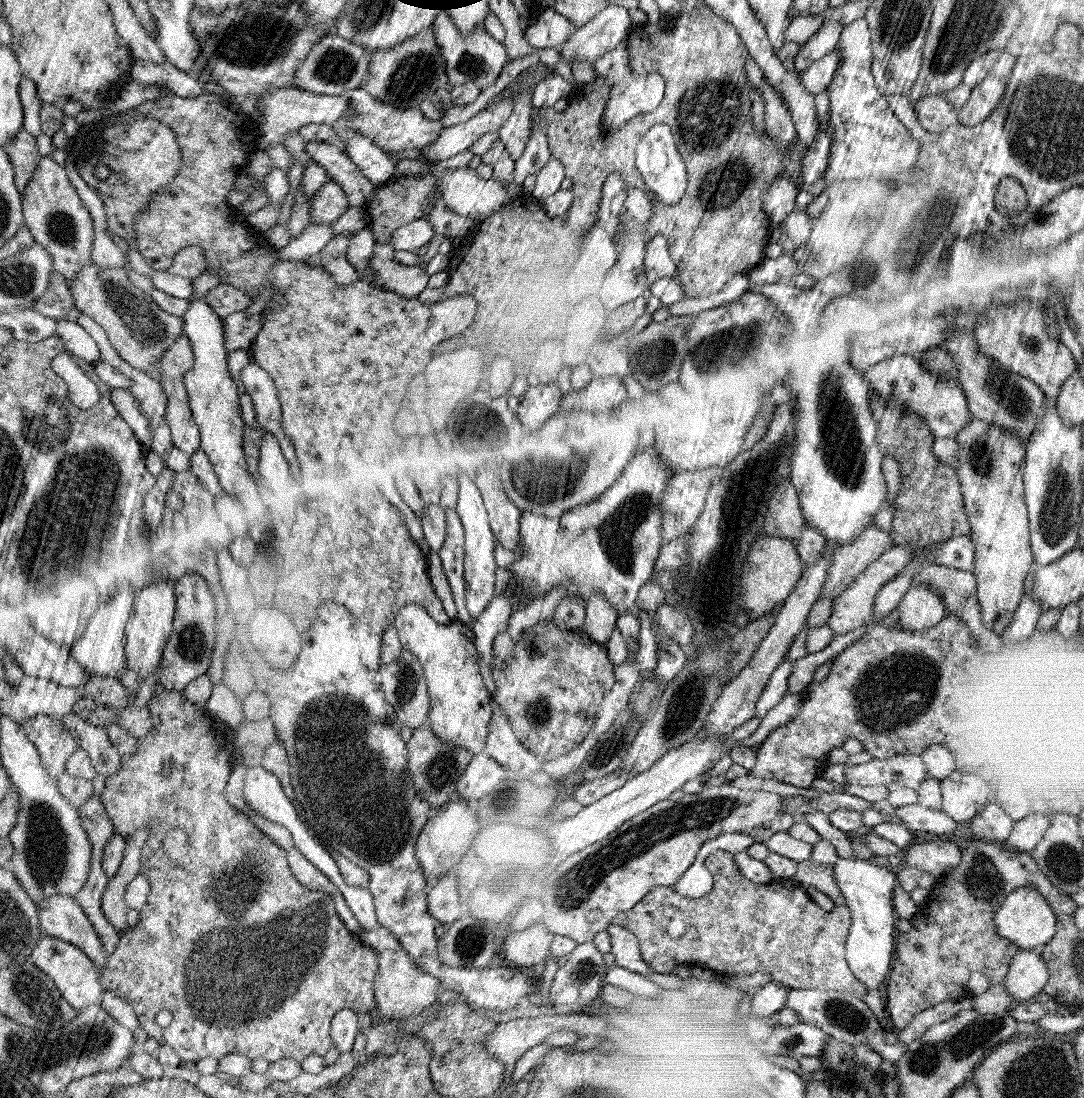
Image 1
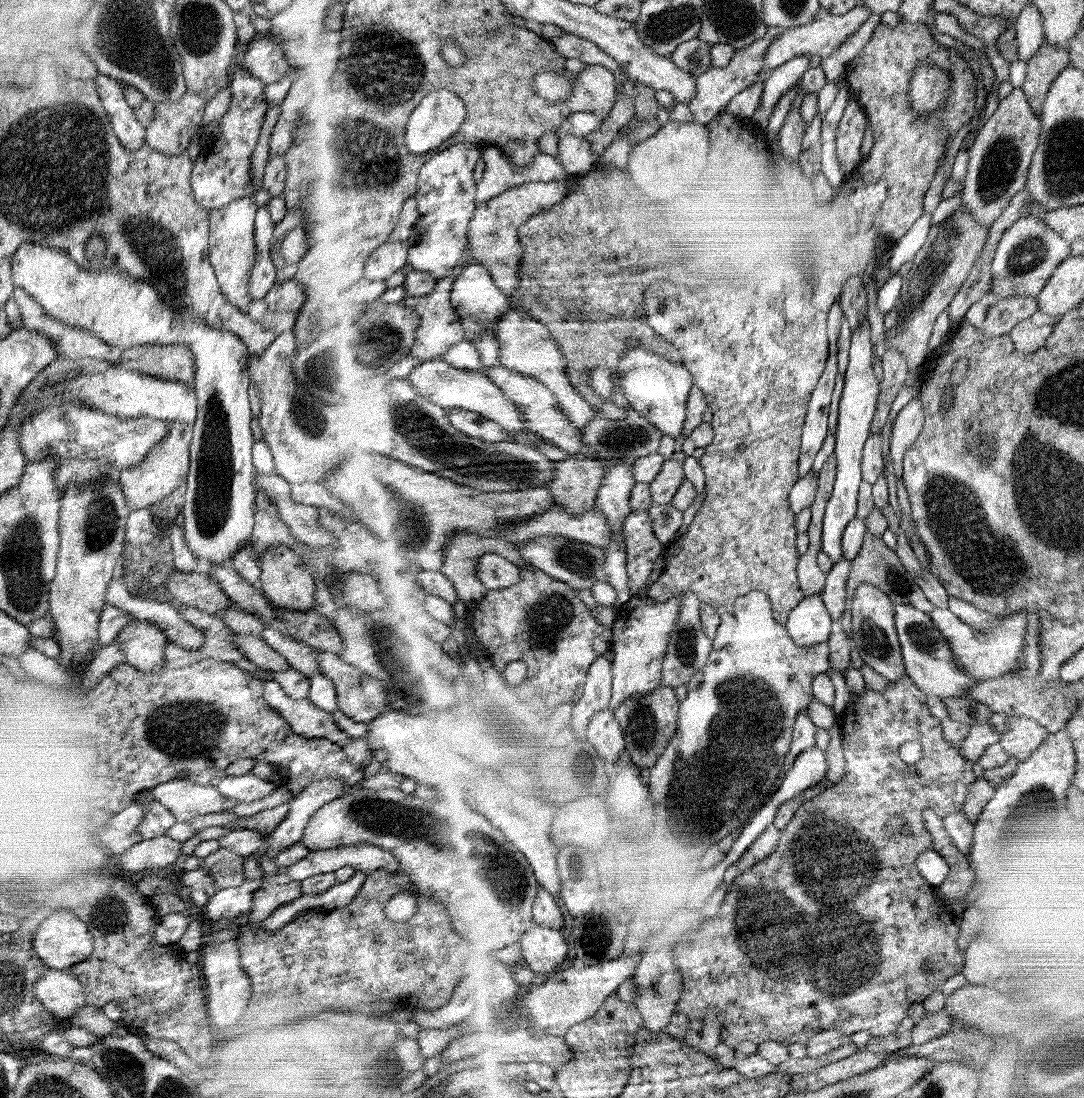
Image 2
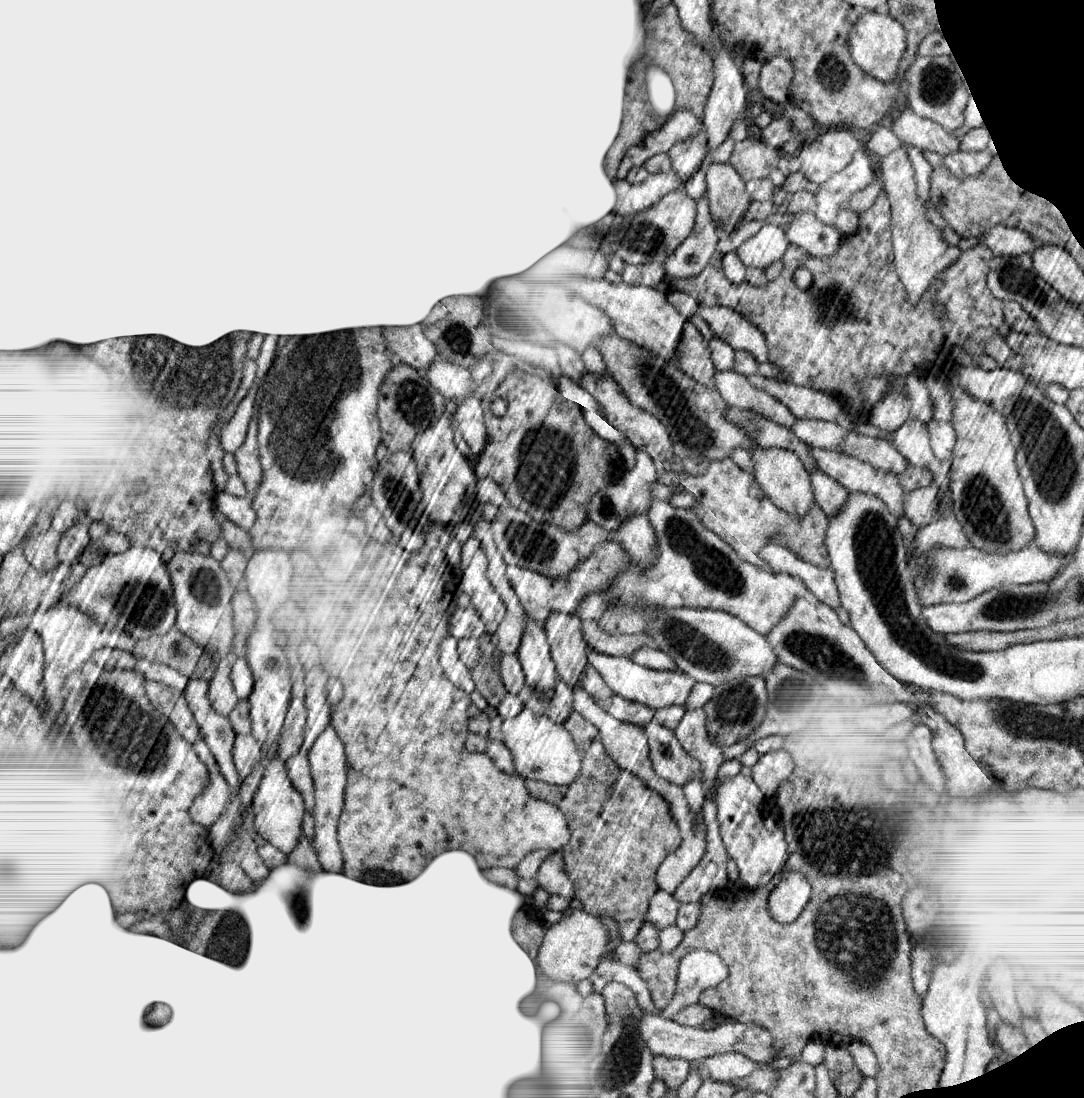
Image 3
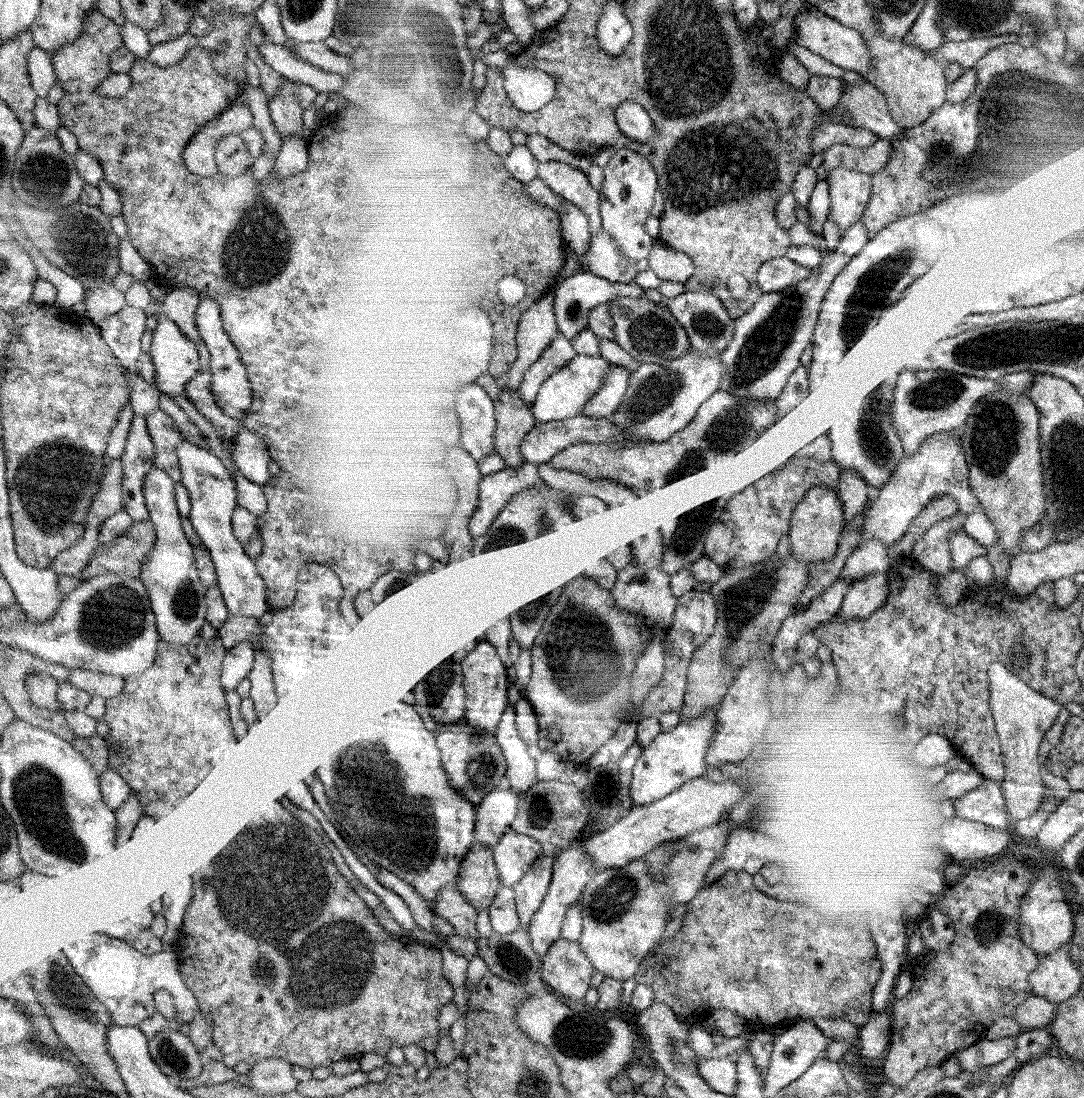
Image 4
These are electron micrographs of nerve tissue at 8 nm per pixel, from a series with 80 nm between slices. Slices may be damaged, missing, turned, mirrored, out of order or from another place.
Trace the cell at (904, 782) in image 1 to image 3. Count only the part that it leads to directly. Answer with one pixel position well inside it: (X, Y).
(820, 238)

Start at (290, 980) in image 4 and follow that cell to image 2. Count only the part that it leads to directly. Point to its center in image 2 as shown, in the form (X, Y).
(838, 931)

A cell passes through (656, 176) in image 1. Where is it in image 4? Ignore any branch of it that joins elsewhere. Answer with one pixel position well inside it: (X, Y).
(633, 120)

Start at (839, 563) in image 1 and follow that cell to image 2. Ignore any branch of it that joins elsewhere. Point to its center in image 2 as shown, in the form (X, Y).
(199, 590)

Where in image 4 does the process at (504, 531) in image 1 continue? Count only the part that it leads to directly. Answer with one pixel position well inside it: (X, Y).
(513, 418)

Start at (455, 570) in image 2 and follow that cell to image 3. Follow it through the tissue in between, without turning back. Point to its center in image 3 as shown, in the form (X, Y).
(635, 536)

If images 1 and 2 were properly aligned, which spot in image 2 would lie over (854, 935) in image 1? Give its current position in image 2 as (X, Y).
(244, 967)

